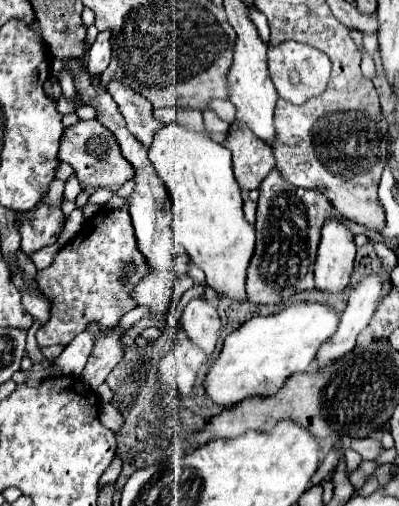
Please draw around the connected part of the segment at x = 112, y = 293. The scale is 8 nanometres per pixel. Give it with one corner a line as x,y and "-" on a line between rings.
117,209
117,217
109,217
111,213
115,211
91,219
87,233
79,233
57,253
57,259
47,269
37,271
39,289
53,301
49,323
37,331
39,345
69,345
91,323
115,327
117,321
135,307
131,291
137,281
149,273
149,267
137,251
129,211

